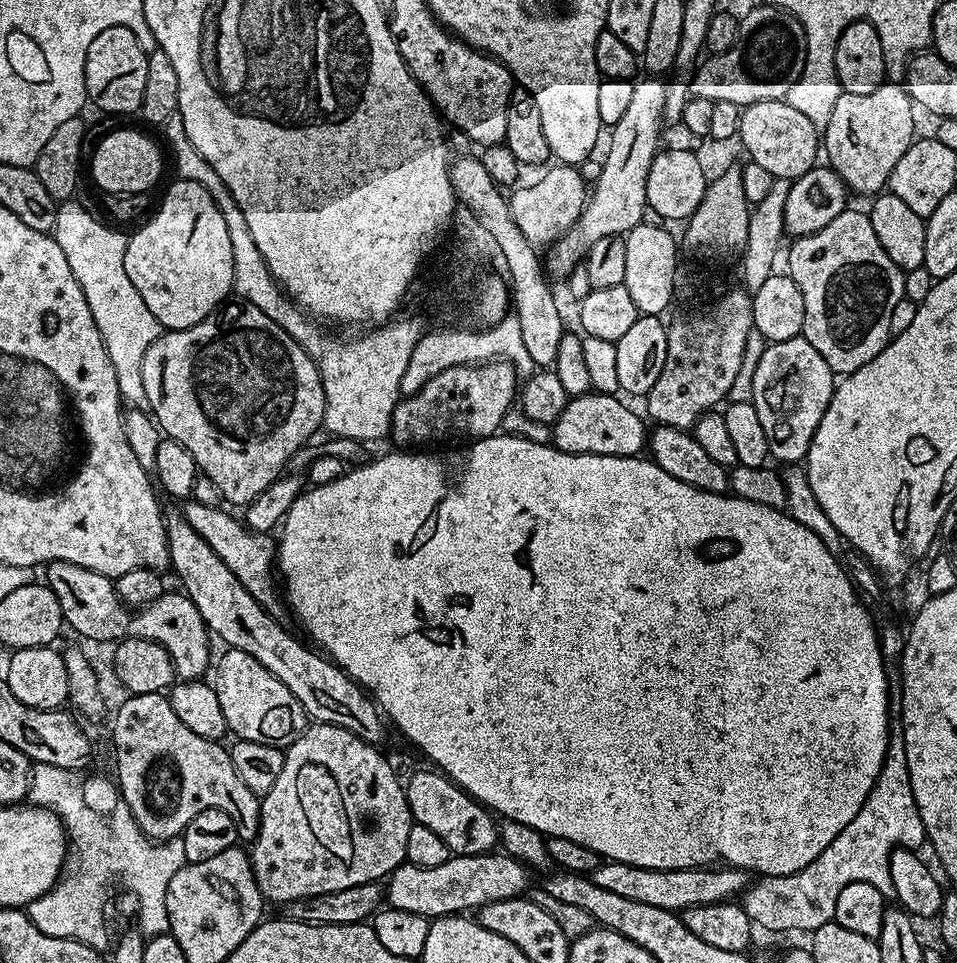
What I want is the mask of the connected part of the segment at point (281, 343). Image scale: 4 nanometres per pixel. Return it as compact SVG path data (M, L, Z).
M228 302L219 310L212 313L202 322L198 322L189 328L177 328L175 330L165 331L146 350L146 358L142 358L142 386L146 386L146 398L150 398L150 412L157 424L160 425L160 431L167 439L178 442L190 450L194 458L197 469L229 500L232 504L241 504L247 506L252 500L262 494L275 480L285 475L288 459L311 438L317 431L321 431L324 422L324 391L320 375L316 369L315 362L306 354L306 350L274 318L266 318L262 310L253 304L243 302Z

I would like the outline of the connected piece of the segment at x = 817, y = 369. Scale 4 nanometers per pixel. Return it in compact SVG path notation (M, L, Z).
M803 335L789 340L777 340L769 343L764 349L762 359L758 361L758 370L754 370L754 394L751 404L758 410L758 419L762 421L762 430L766 434L768 451L773 461L780 460L781 465L799 464L807 457L810 442L814 438L814 430L818 430L818 422L822 422L822 414L826 414L826 406L830 406L834 373L831 366L806 342Z

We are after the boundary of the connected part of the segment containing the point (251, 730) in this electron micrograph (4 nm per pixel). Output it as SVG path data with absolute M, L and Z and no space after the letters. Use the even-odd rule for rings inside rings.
M228 648L225 653L216 668L214 687L222 714L226 714L228 732L233 737L250 742L277 746L293 744L310 723L310 717L298 698L294 698L294 694L290 694L290 690L286 690L286 686L282 686L282 682L278 682L266 666L262 666L262 662L250 658L250 654L237 648Z

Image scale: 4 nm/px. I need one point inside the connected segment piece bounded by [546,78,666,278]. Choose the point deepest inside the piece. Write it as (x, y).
(617, 204)

